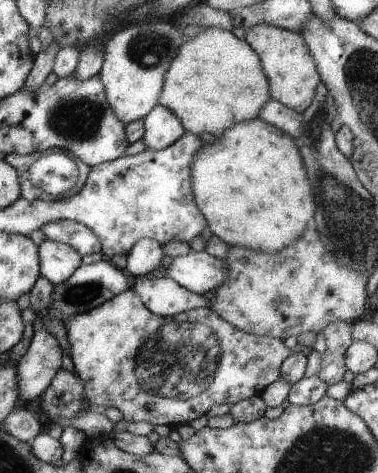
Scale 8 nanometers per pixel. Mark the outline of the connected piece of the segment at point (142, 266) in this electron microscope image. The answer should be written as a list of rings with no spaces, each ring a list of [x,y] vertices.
[[[142,238],[126,256],[127,266],[125,270],[132,278],[135,276],[147,276],[152,269],[158,268],[162,259],[160,242],[155,239]]]

